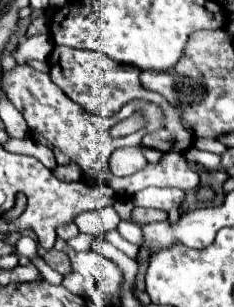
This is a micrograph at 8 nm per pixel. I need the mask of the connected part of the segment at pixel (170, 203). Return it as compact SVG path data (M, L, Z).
M145 188L133 196L133 204L141 208L157 208L168 212L168 221L174 223L180 217L179 202L183 200L183 190L177 188Z

